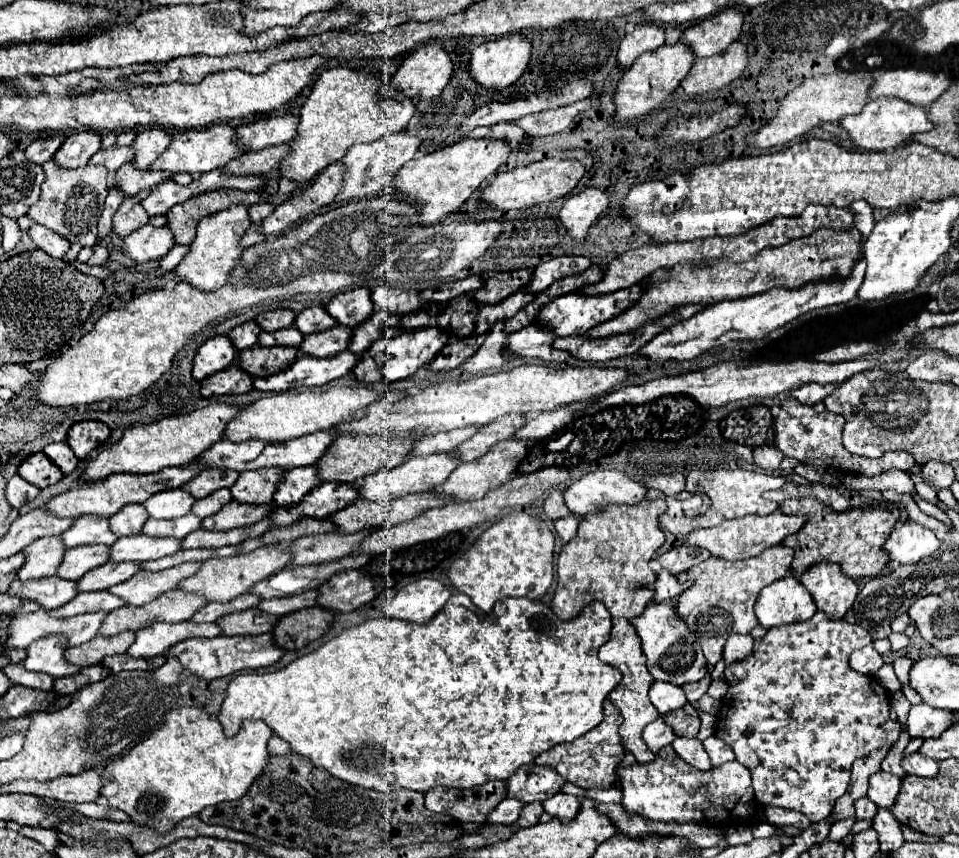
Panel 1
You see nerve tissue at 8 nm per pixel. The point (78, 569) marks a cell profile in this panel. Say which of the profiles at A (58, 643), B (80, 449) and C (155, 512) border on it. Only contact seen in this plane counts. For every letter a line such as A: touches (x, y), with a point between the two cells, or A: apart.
A: apart
B: apart
C: apart

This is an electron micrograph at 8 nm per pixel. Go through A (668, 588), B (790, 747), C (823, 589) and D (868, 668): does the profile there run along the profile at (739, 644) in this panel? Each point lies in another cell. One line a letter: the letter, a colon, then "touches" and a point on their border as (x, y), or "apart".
A: apart
B: touches (745, 657)
C: apart
D: apart

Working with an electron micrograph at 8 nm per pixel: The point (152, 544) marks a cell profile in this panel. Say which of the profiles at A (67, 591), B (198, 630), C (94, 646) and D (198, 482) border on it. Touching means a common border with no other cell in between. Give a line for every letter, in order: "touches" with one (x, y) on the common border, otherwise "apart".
A: apart
B: apart
C: apart
D: apart

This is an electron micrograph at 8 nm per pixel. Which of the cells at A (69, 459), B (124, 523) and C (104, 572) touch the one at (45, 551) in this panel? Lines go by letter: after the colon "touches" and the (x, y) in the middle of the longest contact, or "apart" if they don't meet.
A: apart
B: apart
C: apart

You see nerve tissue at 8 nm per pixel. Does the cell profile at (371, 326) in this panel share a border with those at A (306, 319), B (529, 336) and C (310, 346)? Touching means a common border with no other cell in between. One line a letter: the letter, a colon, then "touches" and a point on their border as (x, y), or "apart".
A: apart
B: apart
C: touches (349, 338)

